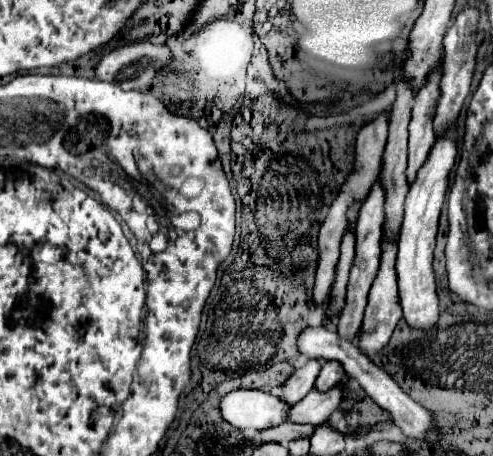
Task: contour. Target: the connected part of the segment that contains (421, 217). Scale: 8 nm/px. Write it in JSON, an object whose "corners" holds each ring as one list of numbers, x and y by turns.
{"corners":[[451,128,441,140,435,142,429,158,421,166,415,182,409,188,405,200,405,220,401,226,399,236,399,252,397,252,397,286,399,286,399,306,403,310,403,320,409,328,415,330,431,330,437,326,439,320,439,298,435,290,435,276,433,276,433,250,435,250,435,236,437,236,437,222,445,202,447,190,447,176,455,164,455,128]]}

